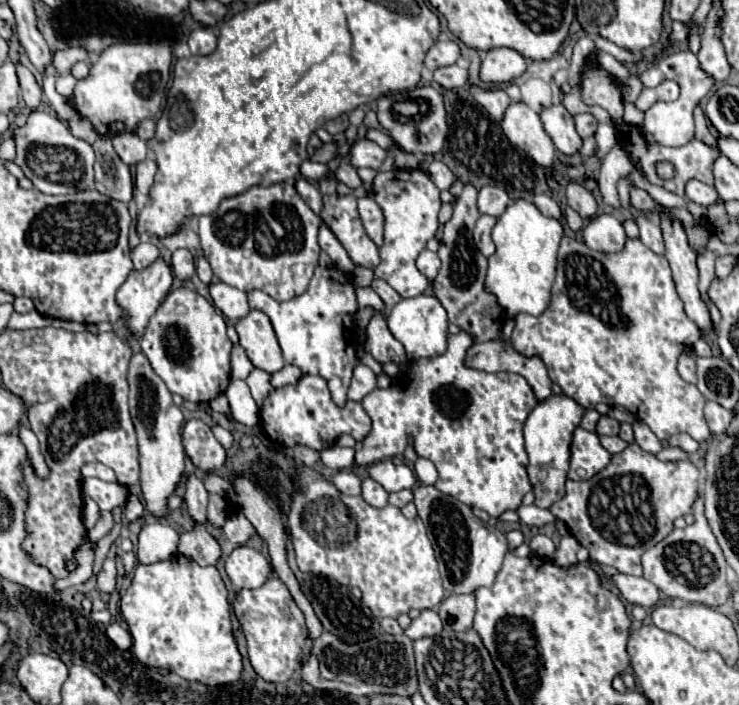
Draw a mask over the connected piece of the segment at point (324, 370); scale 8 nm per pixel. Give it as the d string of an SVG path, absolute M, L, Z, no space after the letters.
M317 267L315 275L309 283L309 289L289 301L275 301L263 291L249 291L251 309L261 309L269 315L273 329L277 333L285 363L301 367L303 373L321 375L327 379L333 401L343 405L347 401L351 373L357 367L355 355L355 333L353 333L353 317L357 311L355 303L355 285L353 279L333 267Z

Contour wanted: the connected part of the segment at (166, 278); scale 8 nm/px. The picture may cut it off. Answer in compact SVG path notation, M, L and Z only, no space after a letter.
M159 257L143 271L133 271L117 291L117 303L127 315L127 327L135 337L141 337L149 317L157 311L173 283L169 263Z

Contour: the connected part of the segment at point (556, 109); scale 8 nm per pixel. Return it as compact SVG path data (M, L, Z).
M561 103L545 107L539 115L545 133L551 137L555 147L565 155L575 155L581 147L581 137L575 131L573 115Z

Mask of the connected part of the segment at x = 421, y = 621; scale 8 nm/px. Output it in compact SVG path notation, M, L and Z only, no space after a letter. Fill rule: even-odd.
M423 609L417 619L411 621L411 625L405 629L405 635L409 639L421 639L421 637L433 637L443 631L443 623L433 609Z

